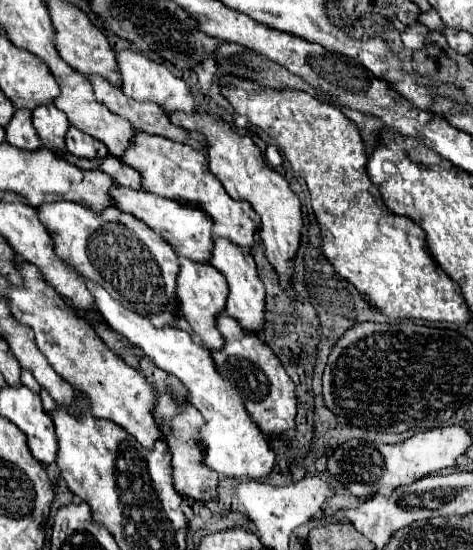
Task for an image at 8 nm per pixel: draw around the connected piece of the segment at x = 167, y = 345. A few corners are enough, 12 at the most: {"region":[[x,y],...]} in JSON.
{"region":[[85,284],[107,324],[177,376],[205,416],[205,464],[259,480],[275,452],[221,378],[179,328],[153,328]]}

